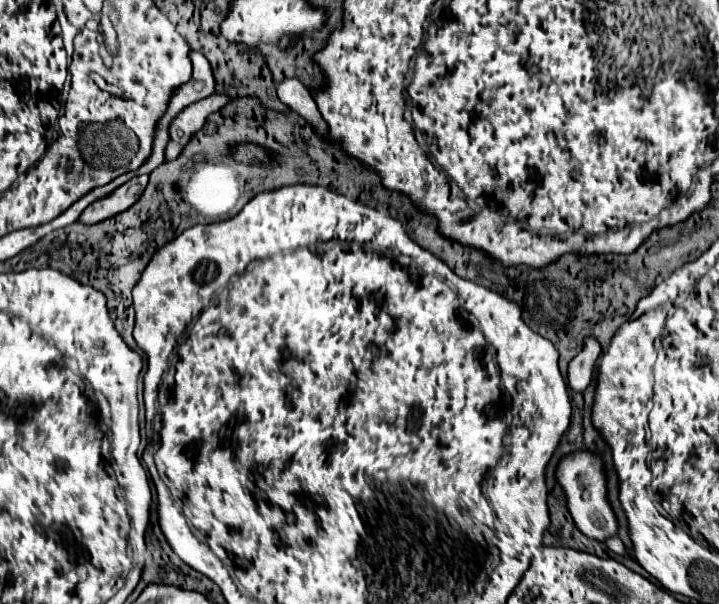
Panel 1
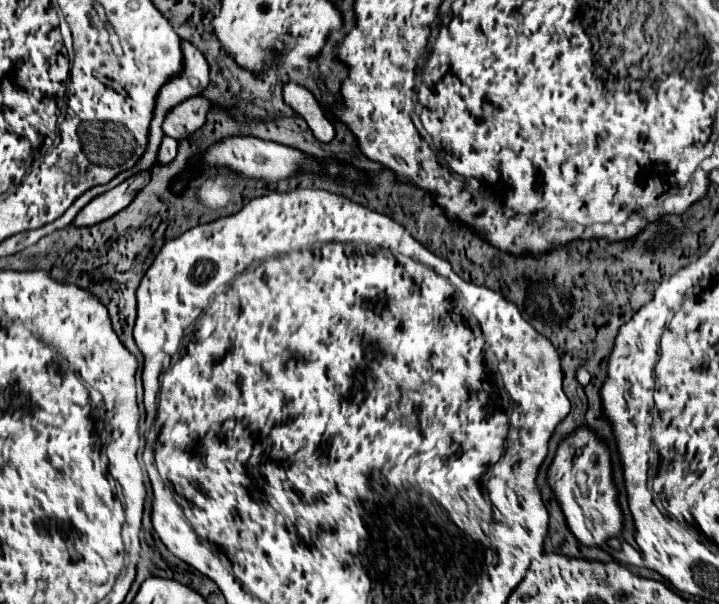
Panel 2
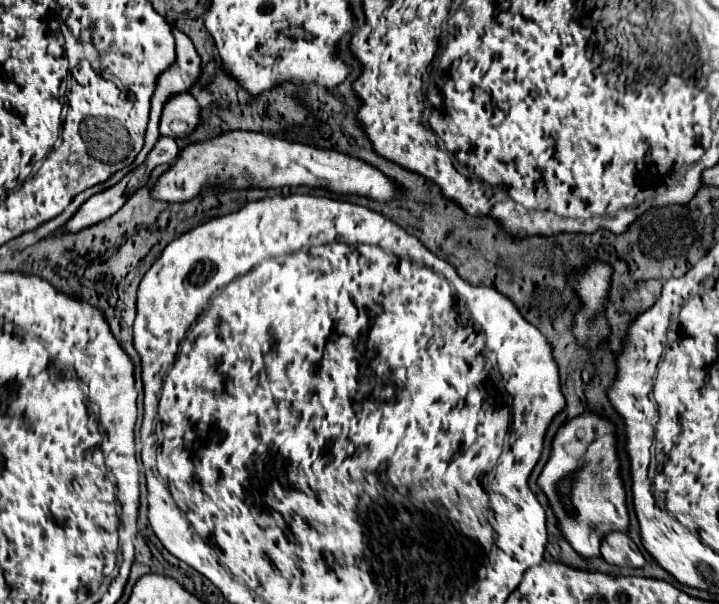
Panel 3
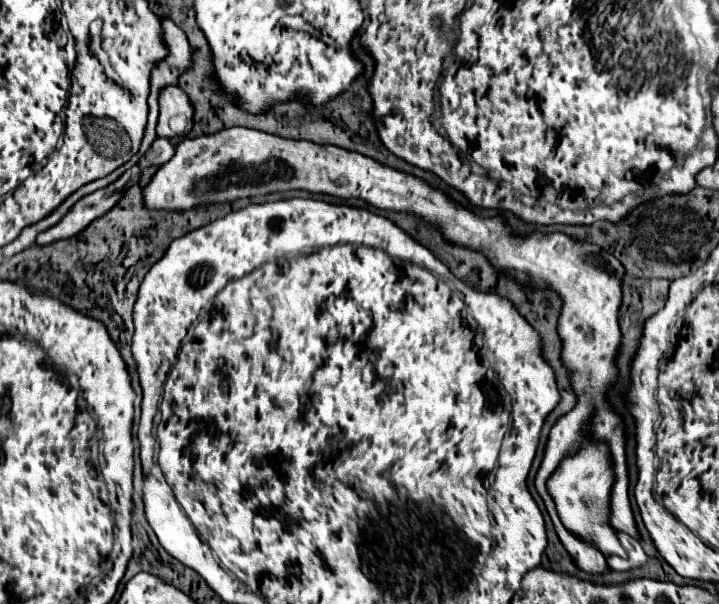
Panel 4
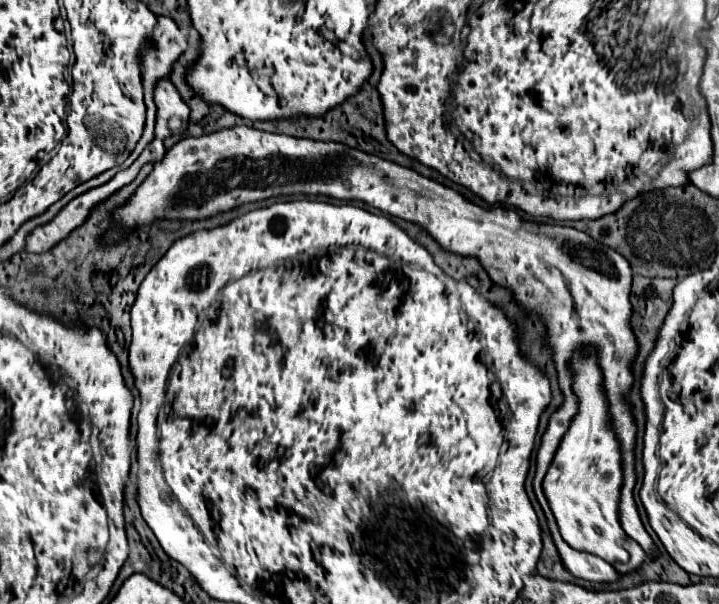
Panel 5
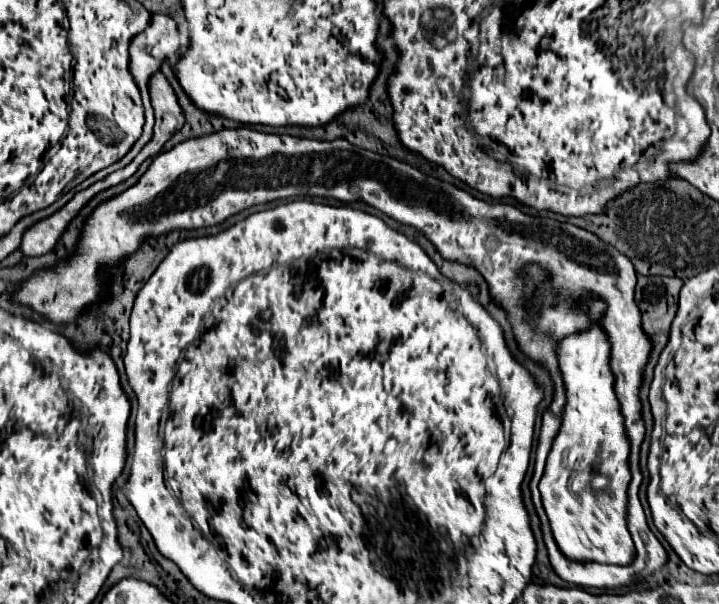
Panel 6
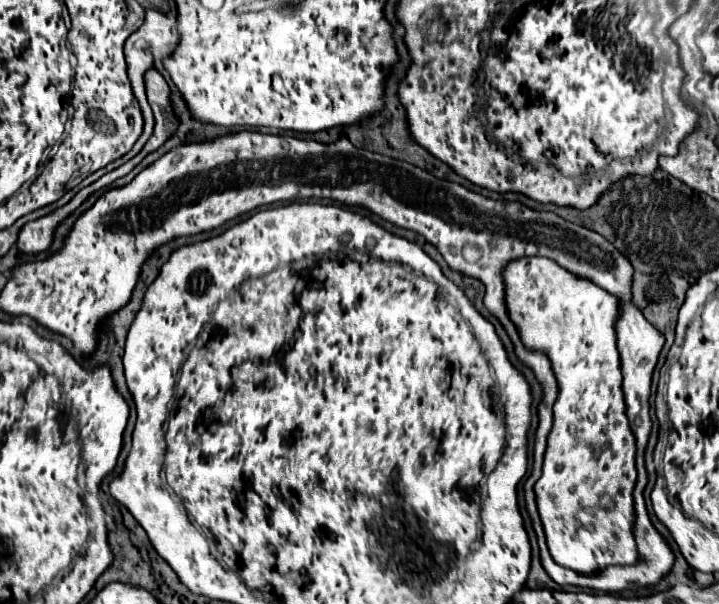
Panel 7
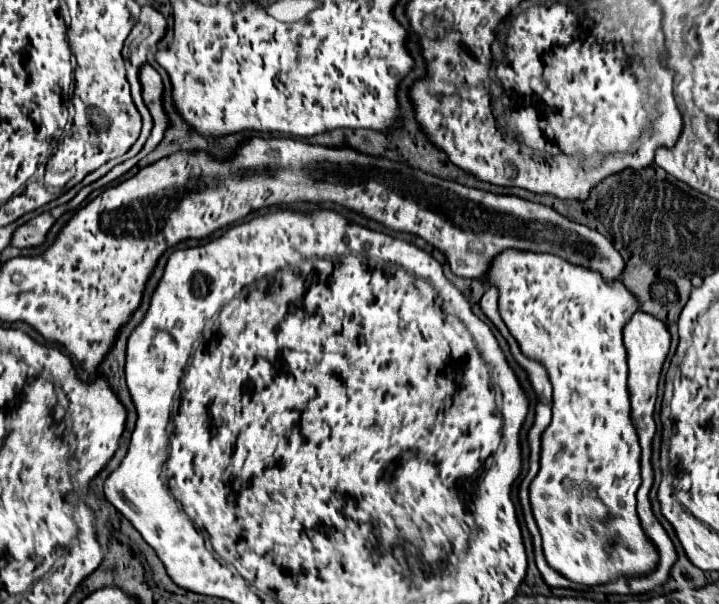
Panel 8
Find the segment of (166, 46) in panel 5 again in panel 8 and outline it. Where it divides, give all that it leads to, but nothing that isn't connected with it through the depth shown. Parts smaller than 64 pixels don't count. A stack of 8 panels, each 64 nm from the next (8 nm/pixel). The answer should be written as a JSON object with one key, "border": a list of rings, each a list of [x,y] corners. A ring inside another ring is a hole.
{"border":[[[142,6],[140,12],[140,20],[136,24],[136,28],[132,28],[130,36],[124,42],[124,62],[126,62],[126,70],[128,70],[128,82],[132,86],[132,96],[134,96],[134,104],[138,108],[138,112],[142,114],[142,132],[152,130],[152,118],[148,116],[148,108],[142,100],[142,86],[140,86],[140,68],[148,62],[148,52],[152,48],[152,44],[160,42],[166,36],[168,30],[168,22],[166,18],[154,10],[152,6]]]}

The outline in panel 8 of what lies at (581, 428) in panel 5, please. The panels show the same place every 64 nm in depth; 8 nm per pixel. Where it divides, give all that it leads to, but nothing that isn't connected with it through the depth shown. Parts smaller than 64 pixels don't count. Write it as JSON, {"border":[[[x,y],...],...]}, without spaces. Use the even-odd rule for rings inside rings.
{"border":[[[508,250],[502,252],[496,260],[492,260],[492,266],[486,274],[486,278],[482,280],[484,286],[496,286],[500,292],[500,314],[502,320],[506,322],[506,326],[510,328],[512,336],[518,340],[522,352],[526,356],[530,356],[532,360],[538,360],[546,366],[550,382],[554,386],[554,404],[552,404],[552,424],[548,426],[548,430],[542,436],[542,458],[540,458],[540,472],[536,476],[536,480],[530,484],[530,502],[532,502],[532,512],[536,514],[536,522],[540,526],[542,532],[542,546],[544,546],[544,556],[548,560],[548,564],[552,568],[556,568],[560,574],[568,576],[570,580],[578,582],[578,584],[586,584],[586,586],[596,586],[596,584],[604,584],[616,576],[640,576],[640,574],[648,574],[654,570],[654,566],[658,564],[658,554],[656,548],[652,546],[652,542],[646,540],[642,528],[640,528],[640,520],[636,516],[636,490],[640,488],[640,444],[638,444],[638,436],[636,436],[636,428],[630,422],[630,396],[628,396],[628,386],[626,386],[626,378],[628,378],[628,366],[626,366],[626,352],[624,352],[624,344],[622,344],[622,328],[624,324],[630,320],[630,316],[638,310],[638,302],[636,298],[626,290],[626,286],[616,280],[612,286],[606,284],[598,272],[592,270],[584,270],[580,266],[568,264],[566,260],[560,260],[558,256],[552,254],[538,254],[538,252],[516,252],[516,250]]]}

